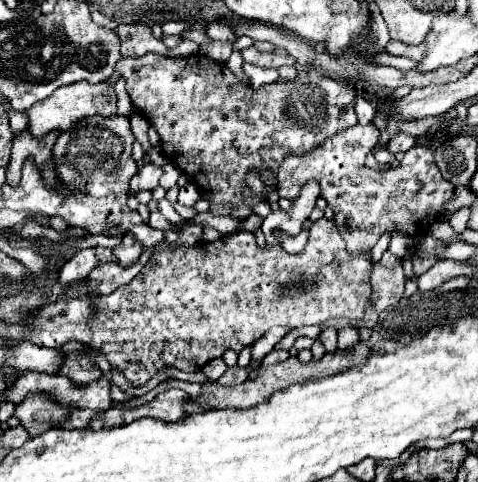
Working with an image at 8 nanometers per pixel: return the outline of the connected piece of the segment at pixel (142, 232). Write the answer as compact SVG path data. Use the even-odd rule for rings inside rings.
M141 223L139 227L131 229L131 235L135 237L135 241L143 247L143 251L151 249L153 245L157 245L163 239L163 231L161 229L151 229L149 225Z

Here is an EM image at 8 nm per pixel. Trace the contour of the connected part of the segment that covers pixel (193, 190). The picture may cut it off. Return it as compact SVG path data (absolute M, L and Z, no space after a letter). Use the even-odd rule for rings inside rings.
M187 183L187 185L183 185L183 187L179 189L179 197L177 197L177 201L179 201L181 205L185 205L185 207L193 207L193 205L197 203L199 197L201 197L199 187L193 185L193 183Z

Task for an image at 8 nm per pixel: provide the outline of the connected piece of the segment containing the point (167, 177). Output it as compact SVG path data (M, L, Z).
M169 162L163 167L163 175L160 178L159 185L168 191L177 185L177 180L181 174L179 169L173 165L173 163Z

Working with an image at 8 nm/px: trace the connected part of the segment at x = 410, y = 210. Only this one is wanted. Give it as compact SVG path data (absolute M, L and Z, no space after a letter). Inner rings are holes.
M371 123L369 125L349 127L349 129L341 131L341 133L337 133L333 139L323 141L323 145L319 145L319 149L313 149L305 157L289 155L281 163L279 173L277 173L277 181L279 181L277 193L279 193L279 197L291 199L291 201L299 195L301 187L307 181L319 181L321 197L335 211L335 227L341 231L341 237L345 239L347 251L351 255L367 253L379 241L379 237L385 231L390 235L392 235L393 231L399 231L403 235L415 239L419 235L418 229L421 229L421 233L425 233L431 223L435 223L441 215L447 213L447 203L455 195L455 187L451 185L451 181L443 179L443 175L439 173L434 160L434 151L429 146L415 145L415 147L411 147L405 153L400 165L395 169L391 167L387 171L375 171L375 169L365 167L363 159L365 159L365 155L369 151L373 151L377 147L379 135L381 135L381 131Z

